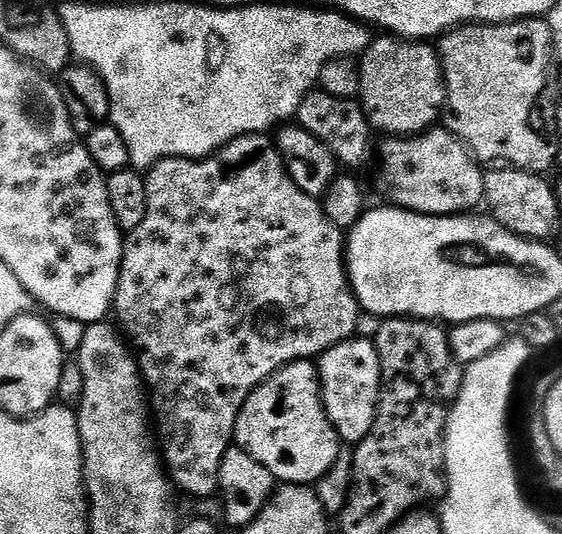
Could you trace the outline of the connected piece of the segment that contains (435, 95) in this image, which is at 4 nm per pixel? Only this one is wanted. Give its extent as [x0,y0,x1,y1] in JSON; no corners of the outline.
[358,37,446,137]

